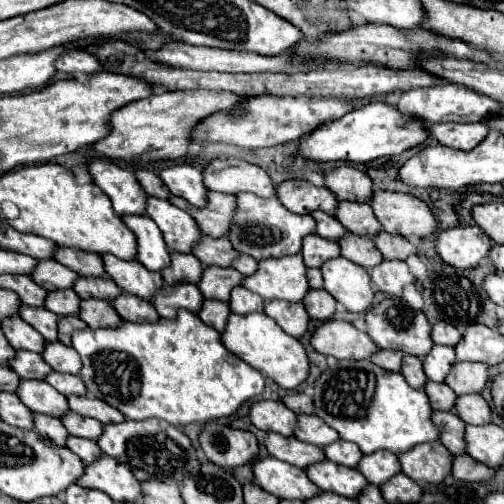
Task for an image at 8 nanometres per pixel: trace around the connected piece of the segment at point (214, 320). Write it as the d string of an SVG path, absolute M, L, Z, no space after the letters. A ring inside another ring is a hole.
M204 300L202 310L198 312L200 320L212 328L216 328L218 332L226 330L226 322L230 316L230 308L226 302L218 302L218 300Z

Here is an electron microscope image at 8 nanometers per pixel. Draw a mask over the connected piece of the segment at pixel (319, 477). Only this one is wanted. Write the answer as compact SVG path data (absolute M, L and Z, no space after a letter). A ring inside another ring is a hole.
M330 460L312 464L308 470L308 478L322 490L322 492L334 492L346 498L358 498L362 490L368 486L366 478L358 470L338 466Z

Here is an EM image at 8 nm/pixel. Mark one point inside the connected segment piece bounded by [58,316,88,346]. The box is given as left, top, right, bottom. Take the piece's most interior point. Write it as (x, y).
(66, 326)

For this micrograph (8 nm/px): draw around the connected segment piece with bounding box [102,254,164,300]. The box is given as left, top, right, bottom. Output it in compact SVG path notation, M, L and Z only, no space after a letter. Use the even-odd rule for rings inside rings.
M112 254L102 256L108 276L128 294L134 294L144 300L152 300L160 290L162 274L146 270L138 260L120 260Z

